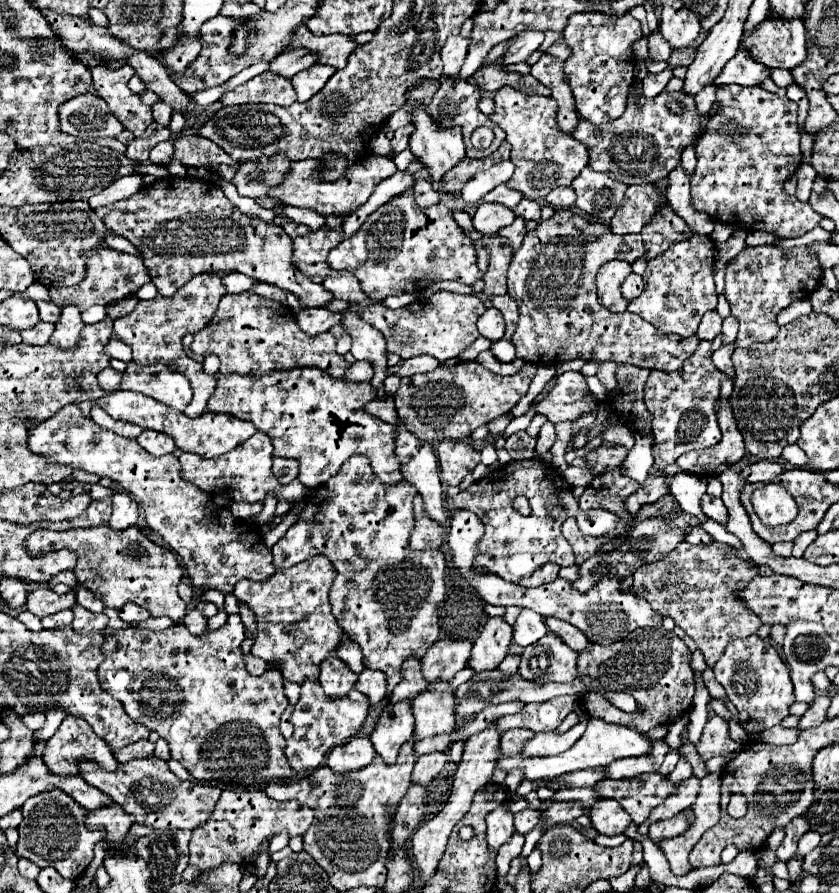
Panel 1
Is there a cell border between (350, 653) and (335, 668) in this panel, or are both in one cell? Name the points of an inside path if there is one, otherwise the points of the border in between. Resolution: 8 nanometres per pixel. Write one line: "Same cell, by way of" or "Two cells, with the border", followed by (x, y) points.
Two cells, with the border (335, 653), (336, 656), (340, 658), (340, 660), (343, 660), (356, 674), (359, 675)

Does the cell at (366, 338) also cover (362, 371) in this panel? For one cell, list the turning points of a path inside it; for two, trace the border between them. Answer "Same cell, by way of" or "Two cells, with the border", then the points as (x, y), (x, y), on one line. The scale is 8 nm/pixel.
Two cells, with the border (356, 361), (368, 361), (369, 363), (372, 363), (374, 377), (371, 381)

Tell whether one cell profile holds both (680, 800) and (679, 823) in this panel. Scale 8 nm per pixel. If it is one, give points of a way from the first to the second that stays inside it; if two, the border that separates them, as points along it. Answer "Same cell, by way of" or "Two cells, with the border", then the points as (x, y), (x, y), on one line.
Two cells, with the border (648, 835), (649, 825), (652, 824), (652, 822), (668, 820), (668, 818), (674, 817), (676, 816), (676, 814), (679, 814), (680, 812), (684, 811)

